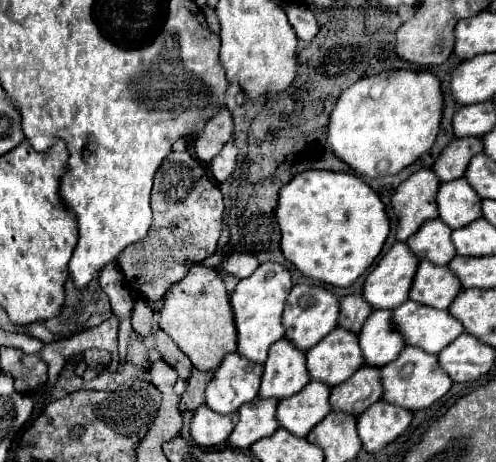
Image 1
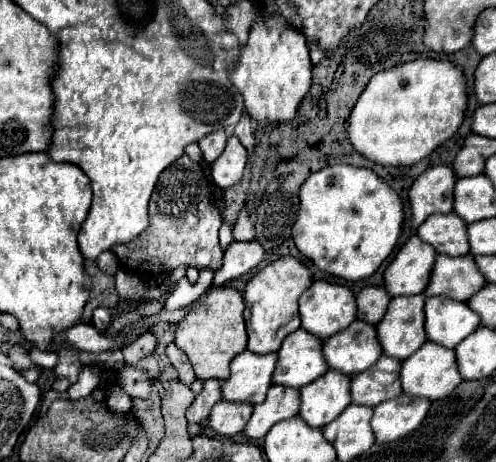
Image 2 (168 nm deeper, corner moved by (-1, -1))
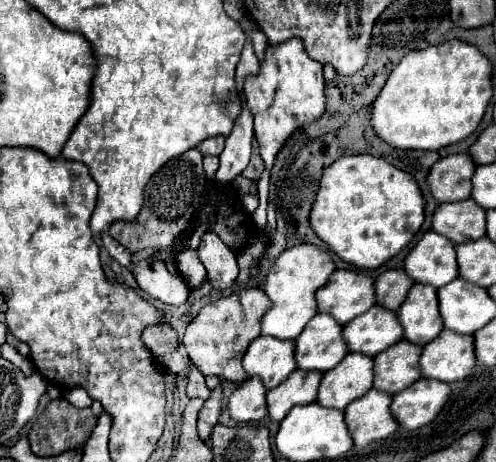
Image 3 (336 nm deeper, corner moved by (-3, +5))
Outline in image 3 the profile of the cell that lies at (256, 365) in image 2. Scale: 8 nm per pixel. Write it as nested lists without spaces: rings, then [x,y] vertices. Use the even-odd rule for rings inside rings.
[[[258,336],[246,350],[242,366],[248,376],[260,376],[264,386],[276,388],[296,368],[294,340]]]

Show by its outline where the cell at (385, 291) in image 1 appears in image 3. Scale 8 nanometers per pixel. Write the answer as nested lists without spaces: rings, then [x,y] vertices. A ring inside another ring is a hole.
[[[430,230],[410,250],[404,260],[404,268],[414,282],[440,288],[458,278],[454,244],[448,238],[442,238],[442,234]]]

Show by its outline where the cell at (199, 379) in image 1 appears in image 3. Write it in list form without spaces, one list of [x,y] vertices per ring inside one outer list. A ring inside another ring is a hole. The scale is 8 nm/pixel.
[[[216,386],[198,414],[198,432],[200,432],[202,440],[210,438],[212,428],[218,424],[220,410],[222,410],[222,388]]]

